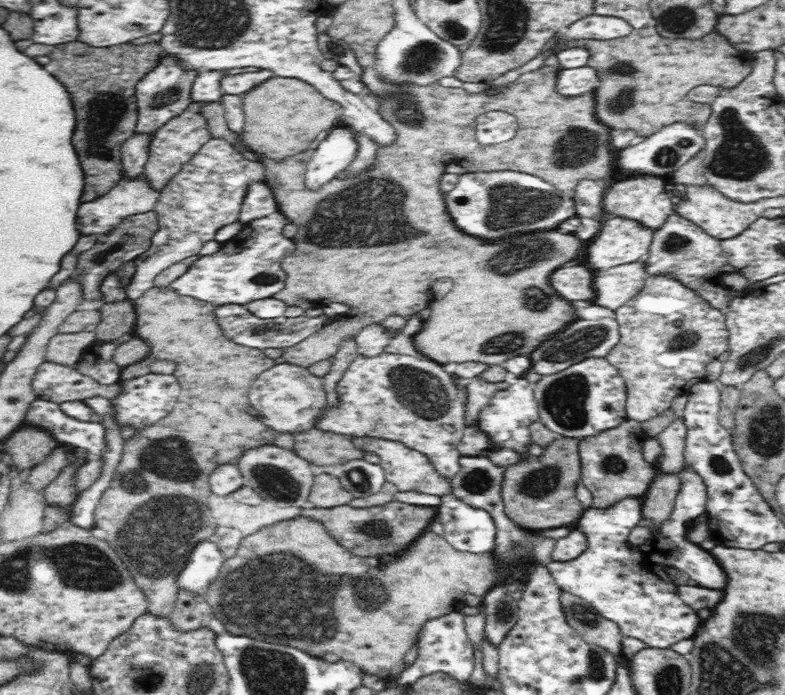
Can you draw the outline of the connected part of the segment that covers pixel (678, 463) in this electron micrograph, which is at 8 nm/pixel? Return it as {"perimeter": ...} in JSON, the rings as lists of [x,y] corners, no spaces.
{"perimeter":[[[676,416],[670,425],[658,434],[663,452],[658,464],[659,471],[664,473],[678,473],[685,464],[684,450],[688,427],[683,422],[683,416]]]}

